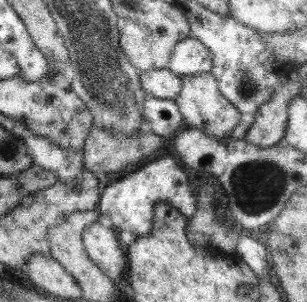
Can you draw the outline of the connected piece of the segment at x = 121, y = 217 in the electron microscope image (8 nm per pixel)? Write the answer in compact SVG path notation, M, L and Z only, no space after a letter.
M164 155L116 183L103 185L97 210L100 216L111 219L117 232L126 229L137 237L151 233L154 205L158 201L177 208L187 219L191 219L196 211L196 198L197 193L189 183L185 167L179 166L173 156Z

